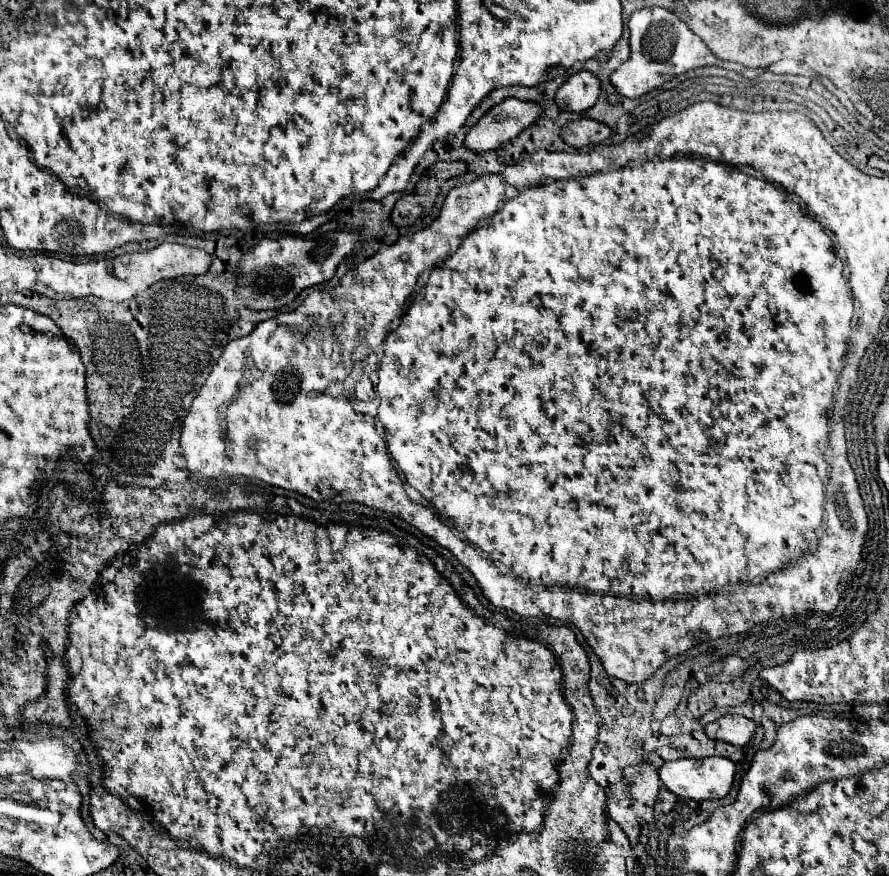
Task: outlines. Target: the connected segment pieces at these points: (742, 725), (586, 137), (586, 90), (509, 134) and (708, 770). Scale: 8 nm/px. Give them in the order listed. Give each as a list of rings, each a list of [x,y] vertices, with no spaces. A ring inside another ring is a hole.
[[[727,714],[705,726],[705,734],[711,740],[727,742],[731,746],[745,746],[751,740],[753,732],[755,732],[753,720],[735,714]]]
[[[581,118],[575,122],[569,122],[563,130],[561,130],[561,138],[565,144],[573,146],[573,148],[583,148],[583,146],[591,146],[591,144],[601,144],[603,140],[607,140],[611,136],[611,130],[595,120],[589,118]]]
[[[581,70],[577,74],[573,74],[555,94],[555,104],[565,110],[565,112],[575,112],[581,114],[585,110],[589,110],[595,102],[597,96],[601,92],[601,84],[599,80],[587,72]]]
[[[507,98],[493,106],[465,136],[465,148],[477,154],[497,150],[517,138],[541,114],[535,102]]]
[[[717,756],[701,758],[701,760],[689,760],[689,758],[673,760],[673,762],[665,762],[659,770],[659,778],[667,790],[677,794],[679,798],[687,798],[695,802],[725,798],[731,790],[733,776],[735,776],[735,764],[727,758],[717,758]]]

